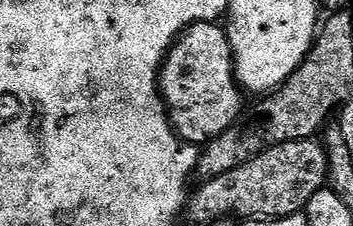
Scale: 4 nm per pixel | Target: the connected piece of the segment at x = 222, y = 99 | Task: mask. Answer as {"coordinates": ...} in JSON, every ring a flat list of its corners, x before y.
{"coordinates":[[218,22,195,23,192,27,186,27,171,44,159,69,159,94,163,96,163,103,167,106,167,117,171,120,176,135,187,143,206,144,207,140,216,139,218,135,235,126,245,111,245,95,237,86,227,32]]}

